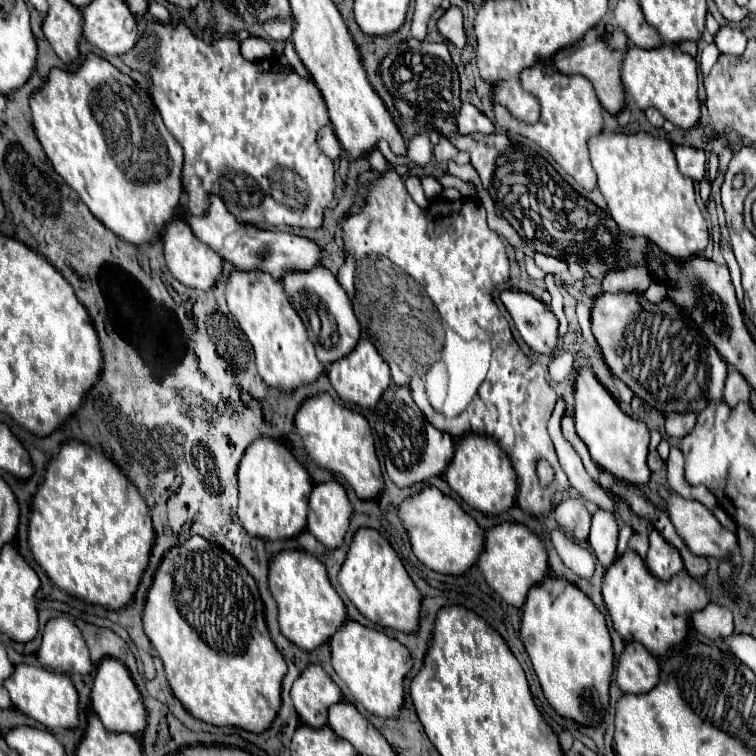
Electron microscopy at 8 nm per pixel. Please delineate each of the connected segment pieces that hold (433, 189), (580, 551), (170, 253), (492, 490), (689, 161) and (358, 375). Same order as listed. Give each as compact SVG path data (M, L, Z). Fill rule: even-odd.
M422 177L422 187L424 187L424 193L428 199L436 199L442 195L442 187L434 177Z
M554 547L564 561L566 567L570 567L578 577L590 579L594 575L594 557L584 547Z
M174 217L162 235L164 241L164 257L166 257L166 267L168 271L174 275L174 279L178 279L182 285L186 287L194 287L194 289L210 289L218 275L222 273L222 257L212 251L210 247L206 247L202 241L196 239L196 235L190 231L190 227L180 219Z
M470 433L470 435L462 437L456 445L454 457L450 459L450 463L446 467L444 477L452 491L456 491L470 507L474 507L486 515L498 515L514 505L516 479L514 479L512 463L496 443L486 439L486 435Z
M674 145L674 155L676 155L682 175L686 175L694 181L702 181L702 177L706 173L706 155L702 149Z
M360 339L358 345L346 357L338 359L336 363L332 363L328 367L328 379L334 387L334 391L340 395L340 399L356 403L360 407L374 409L382 391L390 385L392 377L390 377L390 367L384 363L378 349L368 339Z

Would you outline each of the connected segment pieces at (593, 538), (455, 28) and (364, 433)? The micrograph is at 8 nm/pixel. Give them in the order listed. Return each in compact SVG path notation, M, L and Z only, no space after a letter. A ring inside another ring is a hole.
M598 509L592 515L592 527L590 527L590 547L596 555L596 559L608 567L616 559L616 543L618 543L618 523L610 511Z
M448 7L446 13L438 19L438 31L444 39L454 43L458 49L466 49L466 33L464 33L464 15L460 7Z
M328 393L308 397L296 413L296 433L312 461L328 471L340 473L352 485L360 499L374 499L384 487L380 463L374 451L374 439L368 421L350 409L340 407Z

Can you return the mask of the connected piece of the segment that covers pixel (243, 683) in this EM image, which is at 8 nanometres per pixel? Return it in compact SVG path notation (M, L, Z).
M190 537L182 543L182 547L190 547L190 551L182 551L178 569L176 561L166 557L154 575L142 615L144 631L164 663L172 693L194 717L218 727L232 725L262 733L278 713L280 683L286 675L286 663L272 639L266 637L268 627L264 621L264 603L256 581L220 545L212 545L202 537Z

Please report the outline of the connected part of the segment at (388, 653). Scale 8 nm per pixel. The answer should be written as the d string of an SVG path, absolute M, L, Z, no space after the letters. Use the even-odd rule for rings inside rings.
M346 621L330 639L332 667L336 675L348 685L350 693L368 713L376 717L396 717L404 703L404 677L412 669L408 649L396 639L360 625L358 621Z

